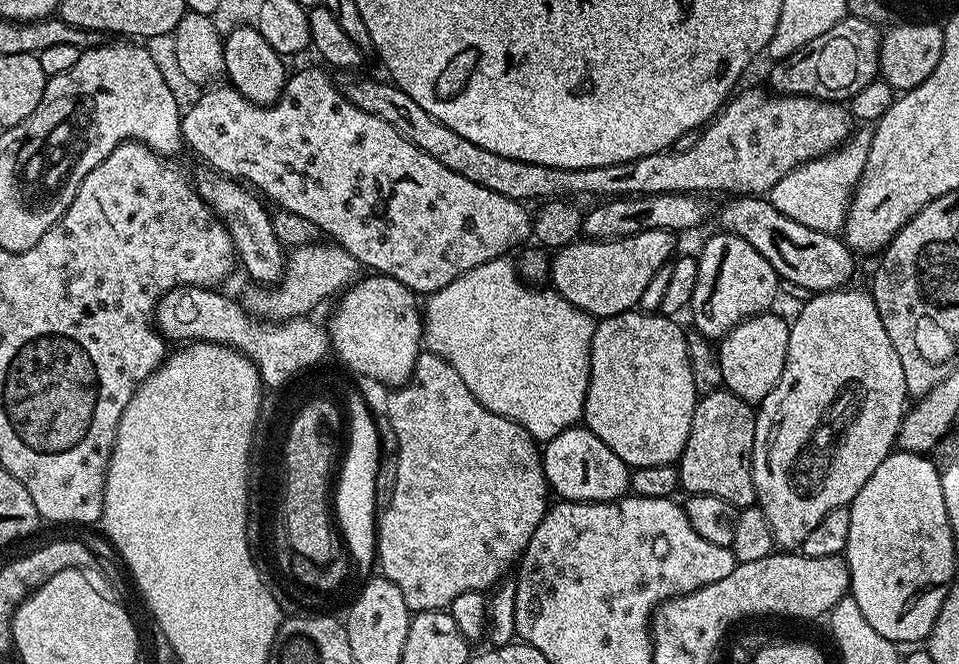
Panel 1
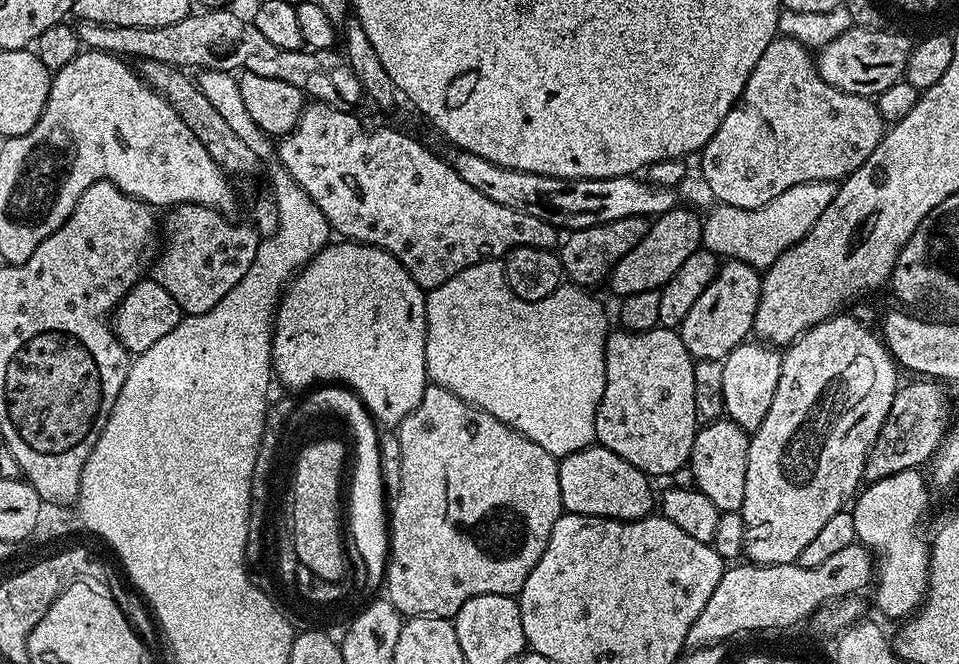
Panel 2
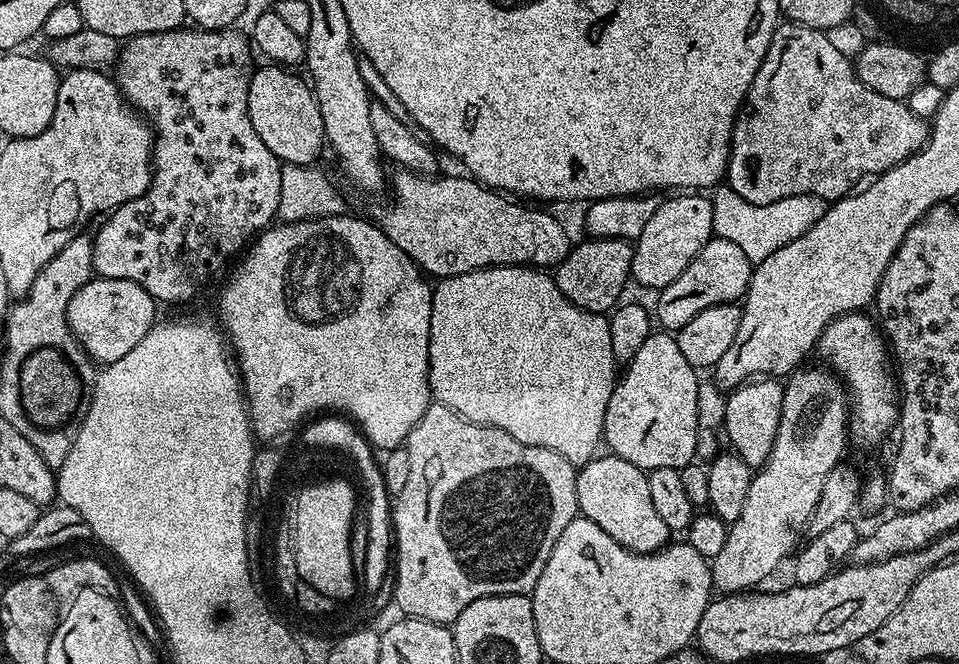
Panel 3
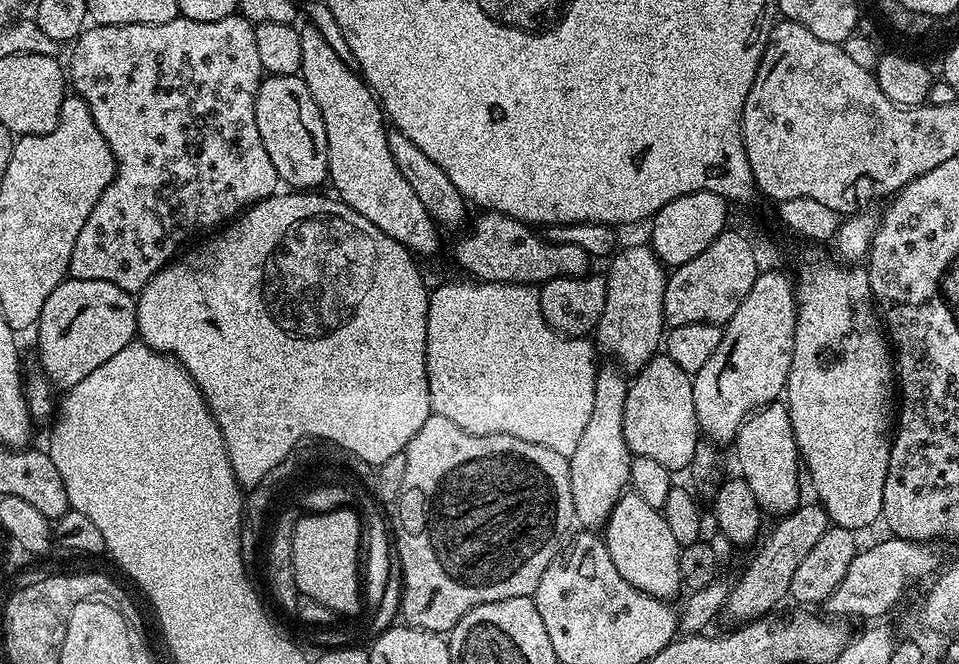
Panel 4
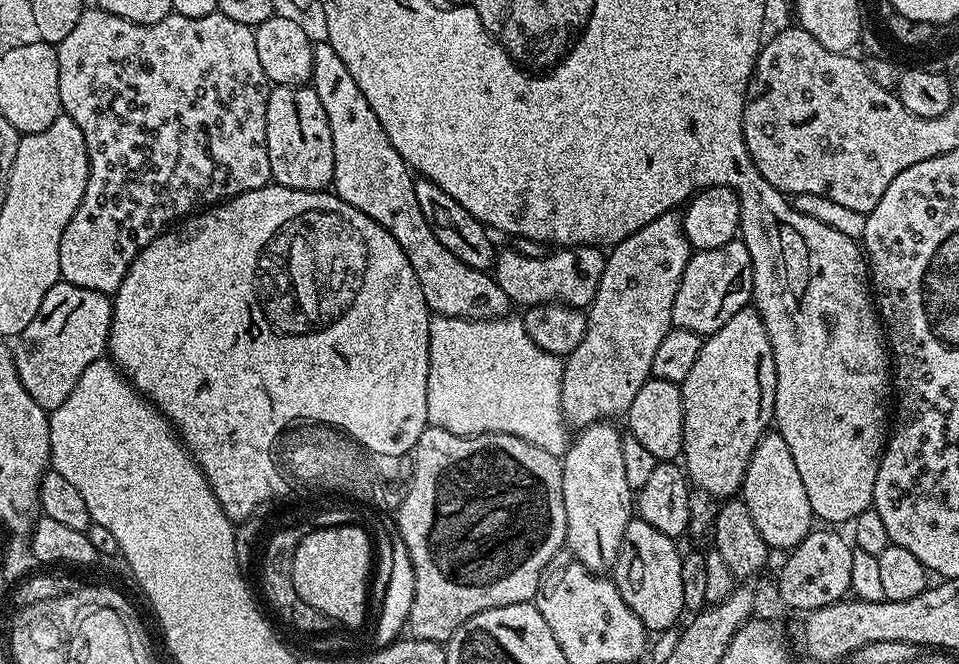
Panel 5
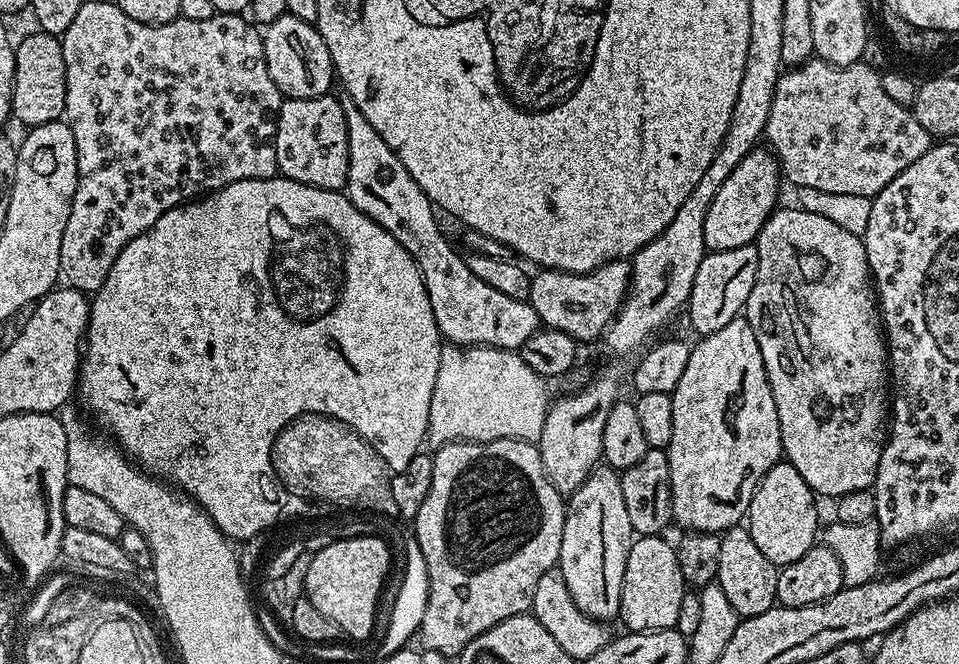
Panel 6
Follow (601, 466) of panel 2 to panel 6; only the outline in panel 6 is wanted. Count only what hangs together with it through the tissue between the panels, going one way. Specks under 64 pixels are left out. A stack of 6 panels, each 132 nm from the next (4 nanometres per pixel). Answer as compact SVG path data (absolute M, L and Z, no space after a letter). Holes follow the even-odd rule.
M663 535L642 536L633 539L630 554L626 558L626 574L622 578L619 619L630 632L653 632L663 628L675 628L678 608L686 593L682 570L678 570L676 549L664 541Z

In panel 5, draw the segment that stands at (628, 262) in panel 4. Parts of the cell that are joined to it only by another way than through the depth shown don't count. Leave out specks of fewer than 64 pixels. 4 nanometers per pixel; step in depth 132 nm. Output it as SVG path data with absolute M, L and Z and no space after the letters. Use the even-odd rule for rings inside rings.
M673 210L654 218L654 222L642 226L607 253L602 278L596 287L596 297L586 309L586 334L580 345L564 360L562 408L569 425L590 425L605 418L614 418L610 416L616 416L619 412L620 415L627 413L630 402L634 402L634 394L638 394L638 390L652 376L654 354L662 338L666 338L674 326L674 294L678 294L680 279L693 251L684 232L681 213Z

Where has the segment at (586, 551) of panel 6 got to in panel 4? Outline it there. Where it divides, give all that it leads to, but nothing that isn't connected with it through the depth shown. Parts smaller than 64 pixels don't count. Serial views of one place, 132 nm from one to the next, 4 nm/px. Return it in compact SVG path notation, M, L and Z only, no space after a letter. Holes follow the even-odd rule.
M606 360L597 367L594 394L594 411L586 422L586 429L582 430L582 438L578 438L578 447L574 454L568 457L570 470L570 490L574 498L576 511L575 523L584 530L600 530L608 523L614 506L619 502L629 487L630 466L632 465L632 451L628 449L625 430L625 404L629 381L623 369L615 361Z

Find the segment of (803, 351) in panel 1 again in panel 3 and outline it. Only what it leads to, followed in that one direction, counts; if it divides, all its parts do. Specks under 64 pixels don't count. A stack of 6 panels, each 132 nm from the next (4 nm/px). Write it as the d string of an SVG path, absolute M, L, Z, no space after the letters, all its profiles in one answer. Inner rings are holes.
M801 366L787 377L782 418L770 458L753 475L746 506L729 527L726 546L711 557L712 586L717 593L744 594L763 585L760 583L797 551L808 520L822 498L826 474L845 459L844 447L850 444L850 396L846 385L827 367L808 367Z

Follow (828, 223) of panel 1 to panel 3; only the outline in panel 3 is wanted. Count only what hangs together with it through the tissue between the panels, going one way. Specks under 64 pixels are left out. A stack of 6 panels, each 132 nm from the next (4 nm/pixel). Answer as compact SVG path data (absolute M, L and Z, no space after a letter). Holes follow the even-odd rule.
M727 186L717 187L710 199L714 210L714 235L734 242L746 253L746 258L754 262L770 258L774 250L782 250L782 246L794 242L794 238L802 238L802 234L826 214L829 206L829 201L810 194L794 194L790 198L778 198L778 202L755 204L746 202L746 198L738 198L738 194Z

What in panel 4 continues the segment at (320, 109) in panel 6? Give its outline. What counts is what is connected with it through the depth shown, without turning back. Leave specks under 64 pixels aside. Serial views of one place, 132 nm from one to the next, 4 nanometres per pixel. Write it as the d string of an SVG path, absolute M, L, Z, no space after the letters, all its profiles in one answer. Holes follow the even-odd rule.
M265 75L256 95L256 121L262 146L266 146L274 170L289 189L316 190L329 179L326 126L303 76Z

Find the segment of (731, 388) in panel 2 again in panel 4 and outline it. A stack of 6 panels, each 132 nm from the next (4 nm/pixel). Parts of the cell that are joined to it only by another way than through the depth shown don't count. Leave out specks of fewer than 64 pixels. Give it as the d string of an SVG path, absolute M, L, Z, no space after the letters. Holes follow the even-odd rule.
M773 402L757 408L736 431L734 441L736 460L740 463L739 475L754 490L754 498L765 513L787 514L793 512L801 503L800 476L802 480L802 461L796 446L794 430L790 422L788 405Z

